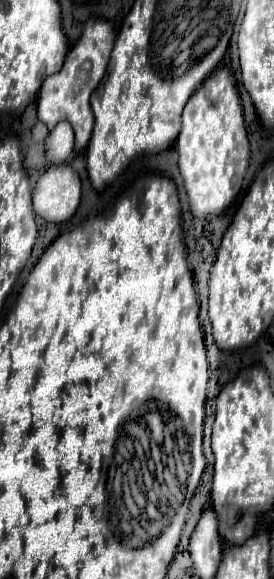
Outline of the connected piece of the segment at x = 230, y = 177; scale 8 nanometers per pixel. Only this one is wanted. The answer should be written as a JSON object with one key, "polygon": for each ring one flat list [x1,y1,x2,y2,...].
{"polygon":[[216,69,188,99,182,113,182,129,176,139,176,147,180,153,178,169,188,193,190,213,194,217,224,213,238,197,250,161,244,113,230,71]]}

